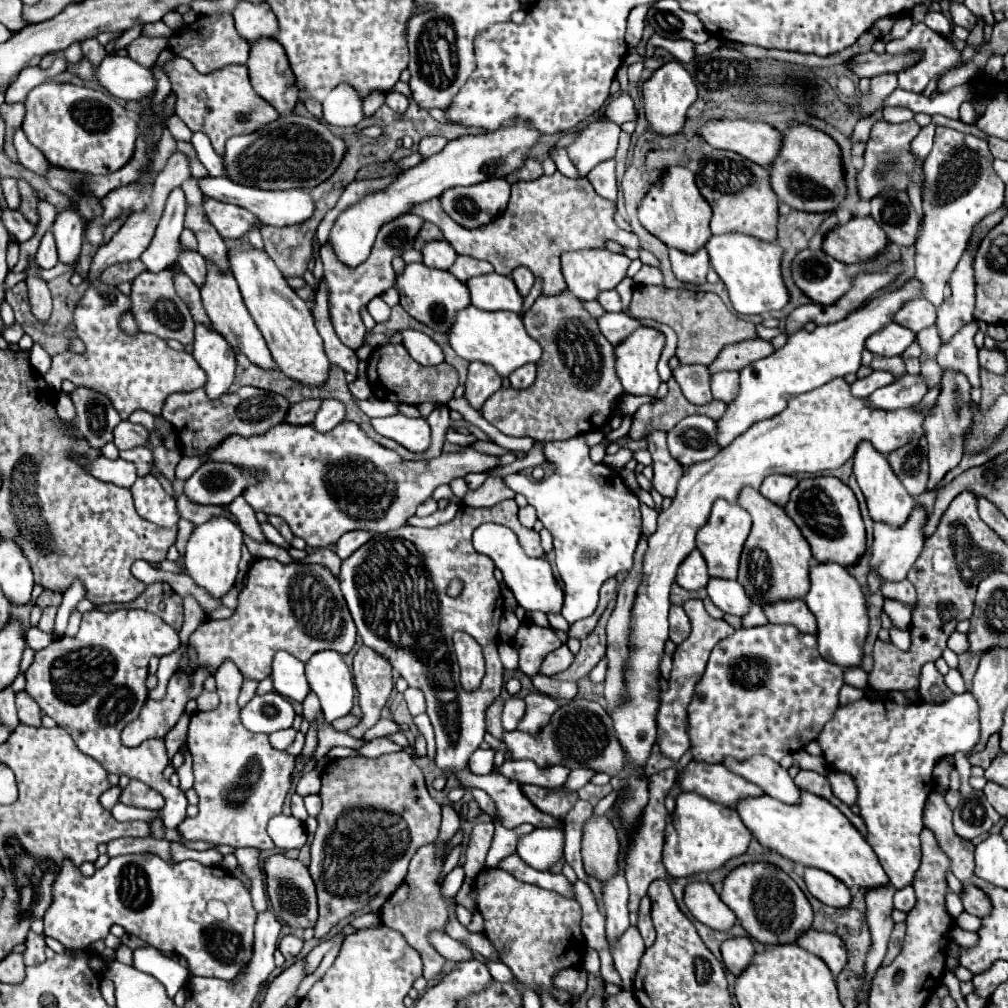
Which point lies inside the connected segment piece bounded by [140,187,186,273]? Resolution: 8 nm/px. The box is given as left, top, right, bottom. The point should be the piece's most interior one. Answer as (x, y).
(162, 253)

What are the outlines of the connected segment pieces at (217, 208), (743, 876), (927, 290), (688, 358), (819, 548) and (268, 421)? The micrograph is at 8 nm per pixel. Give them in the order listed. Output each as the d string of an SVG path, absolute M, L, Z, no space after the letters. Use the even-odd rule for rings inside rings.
M204 199L202 209L222 239L244 237L252 225L258 225L258 227L262 225L250 211L246 211L238 205L228 205L222 201Z
M746 863L734 869L722 885L720 899L734 911L746 933L770 945L794 943L806 929L812 927L814 911L802 889L778 867L770 863Z
M936 127L934 149L926 157L922 171L922 209L924 219L916 241L916 277L924 283L924 297L932 305L942 303L944 285L960 261L974 227L990 213L1002 207L1004 183L996 177L990 163L977 160L976 149L989 149L988 143L956 129Z
M644 285L640 289L634 289L628 313L638 319L654 319L658 323L670 325L680 339L676 357L680 359L682 365L692 365L692 363L710 365L718 357L724 345L756 337L754 323L740 319L734 311L730 311L724 305L724 301L716 293L688 291L688 289L670 291L666 287Z
M804 477L796 485L786 513L800 527L802 535L812 547L816 561L834 561L842 567L852 567L866 551L866 529L860 515L858 499L848 485L838 477Z
M252 385L242 387L236 393L224 393L222 397L218 397L218 401L210 401L202 387L190 393L174 393L172 397L166 397L162 407L162 417L170 421L178 431L184 455L202 455L210 447L218 445L222 437L234 433L242 437L266 433L270 427L284 421L288 409L290 403L286 401L286 397L278 393L266 393L264 389L254 389Z

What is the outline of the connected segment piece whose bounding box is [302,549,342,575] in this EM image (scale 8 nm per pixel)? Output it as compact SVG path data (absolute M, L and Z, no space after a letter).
M316 549L314 553L310 553L302 563L320 563L320 565L326 565L334 575L338 575L340 571L340 557L330 551L330 549Z

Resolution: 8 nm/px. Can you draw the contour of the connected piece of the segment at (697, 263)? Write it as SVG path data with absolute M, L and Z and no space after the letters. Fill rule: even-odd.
M670 249L670 263L678 281L692 285L706 283L706 275L710 271L710 257L706 249L700 249L694 255L686 255L678 249Z

